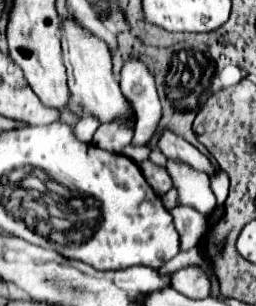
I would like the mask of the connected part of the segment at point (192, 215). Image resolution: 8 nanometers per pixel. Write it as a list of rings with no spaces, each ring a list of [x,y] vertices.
[[[178,206],[172,210],[176,230],[180,234],[180,252],[190,250],[206,232],[206,218],[192,206]]]

